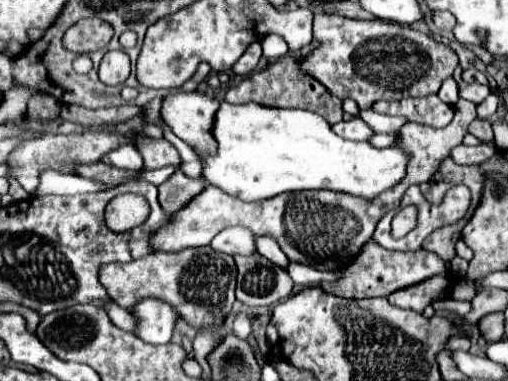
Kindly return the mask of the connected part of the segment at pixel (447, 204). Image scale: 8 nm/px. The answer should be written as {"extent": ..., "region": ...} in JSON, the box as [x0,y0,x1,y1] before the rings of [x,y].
{"extent":[372,184,470,251],"region":[[[463,184],[452,187],[446,193],[444,200],[440,205],[432,205],[432,203],[428,203],[428,201],[424,199],[424,195],[420,193],[418,185],[412,185],[412,187],[408,187],[408,191],[404,193],[404,199],[402,199],[400,209],[402,209],[402,207],[408,207],[408,205],[416,205],[416,209],[418,209],[418,225],[416,225],[416,229],[412,229],[404,239],[392,239],[392,237],[390,237],[390,223],[392,223],[392,217],[394,217],[396,213],[388,213],[388,215],[384,215],[384,219],[378,223],[378,227],[376,227],[376,231],[374,231],[374,237],[372,237],[372,239],[374,239],[380,247],[384,247],[384,249],[416,251],[416,249],[420,249],[422,241],[424,241],[424,239],[426,239],[426,237],[428,237],[436,227],[452,225],[452,223],[460,221],[460,219],[466,215],[466,211],[468,211],[468,207],[470,207],[470,202],[470,190]]]}

